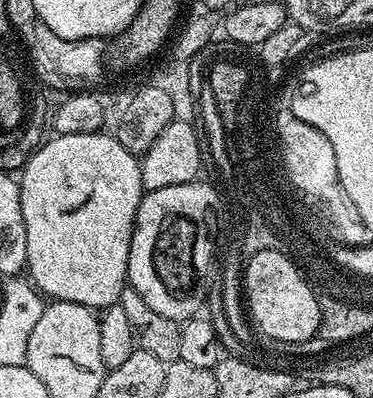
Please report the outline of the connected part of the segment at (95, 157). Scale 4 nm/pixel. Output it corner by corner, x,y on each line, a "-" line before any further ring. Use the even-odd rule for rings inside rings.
103,131
91,132
90,134
53,135
51,137
52,141
49,139
47,142
41,143
40,147
32,153
32,157
28,159
28,163
24,165
18,176
20,201
22,202
22,218
26,222
27,271
29,273
32,272
32,276
30,275
31,283
45,297
51,298
53,301
65,300
66,302
74,302
93,310
103,310
110,307
111,304
117,303
120,299
120,293
126,287
132,228
136,221
136,211
140,205
140,197
146,191
142,186
142,178
140,177
140,160
129,154
126,146
122,146
116,141
115,135
104,135

